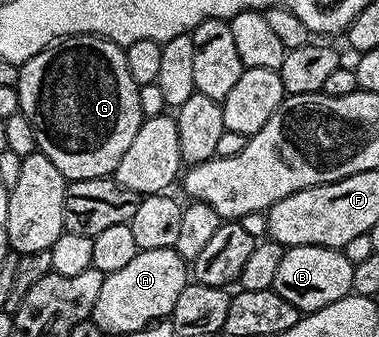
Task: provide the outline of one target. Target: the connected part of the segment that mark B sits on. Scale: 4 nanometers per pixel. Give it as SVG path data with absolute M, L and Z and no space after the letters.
M294 246L285 247L282 262L275 271L272 291L282 294L290 306L297 308L301 314L317 312L323 306L330 306L330 302L338 302L352 292L354 270L343 251L339 248L326 246Z

